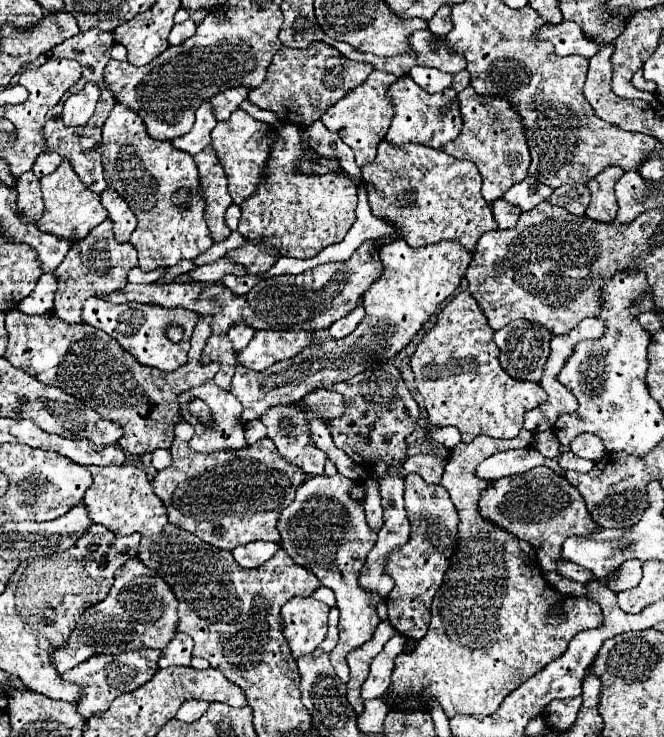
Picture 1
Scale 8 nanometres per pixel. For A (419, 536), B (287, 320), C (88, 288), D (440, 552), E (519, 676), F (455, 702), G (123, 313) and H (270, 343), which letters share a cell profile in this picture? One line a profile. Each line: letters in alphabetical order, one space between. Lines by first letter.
A D
B
C
E F
G
H

